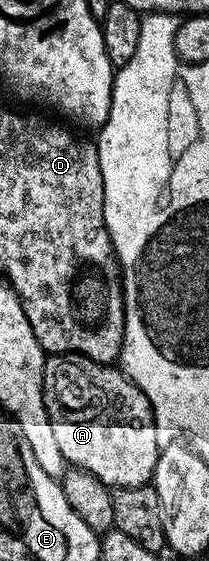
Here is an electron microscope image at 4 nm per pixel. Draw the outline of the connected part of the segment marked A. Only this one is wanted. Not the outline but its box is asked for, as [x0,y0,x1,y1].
[45,355,159,490]

